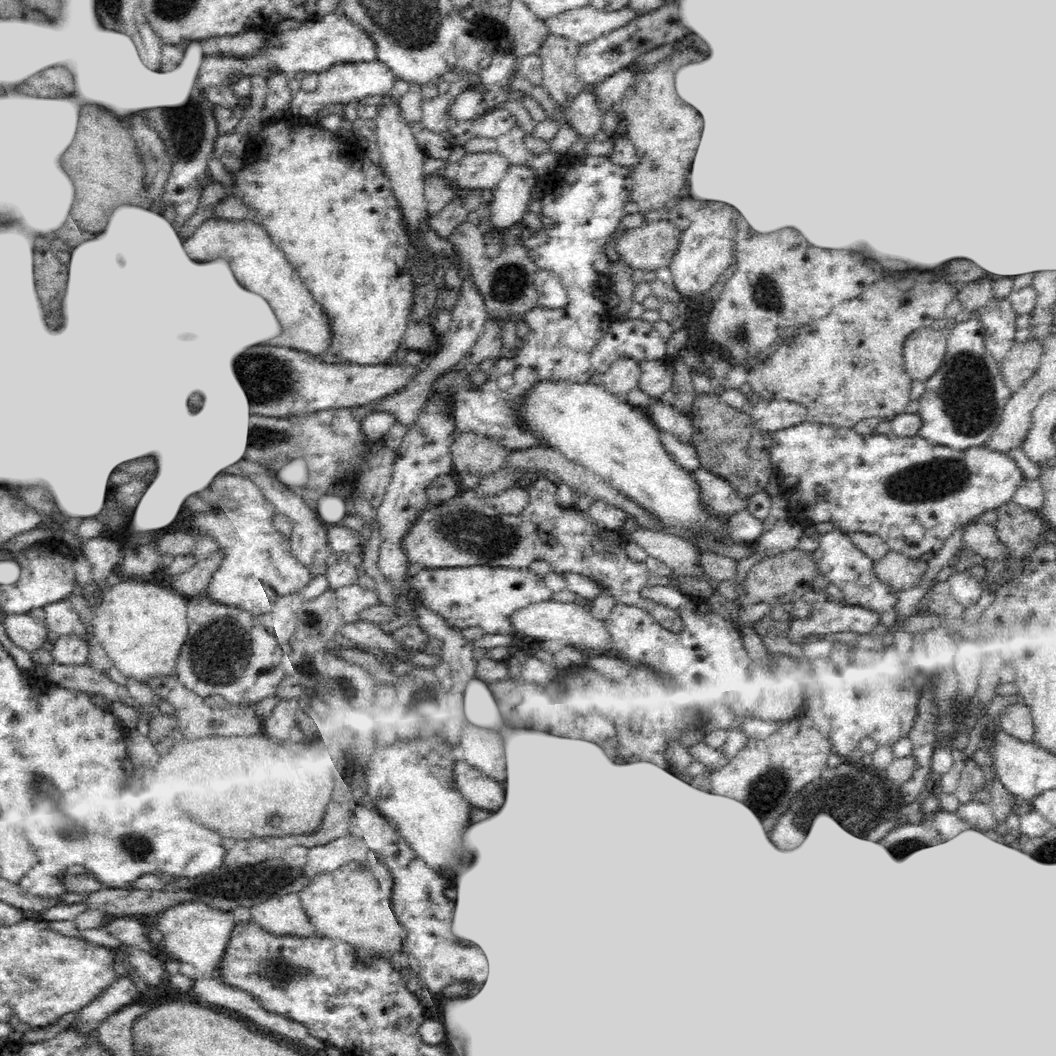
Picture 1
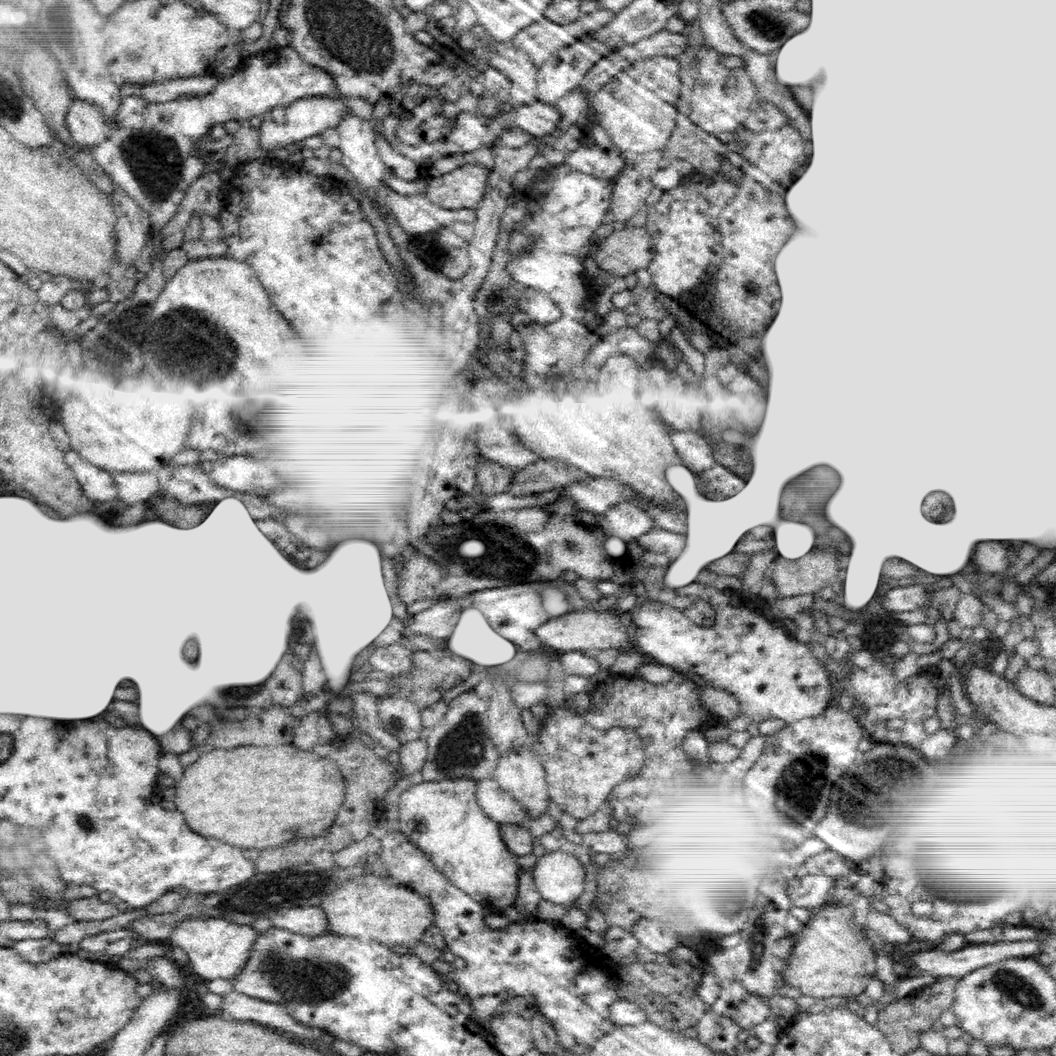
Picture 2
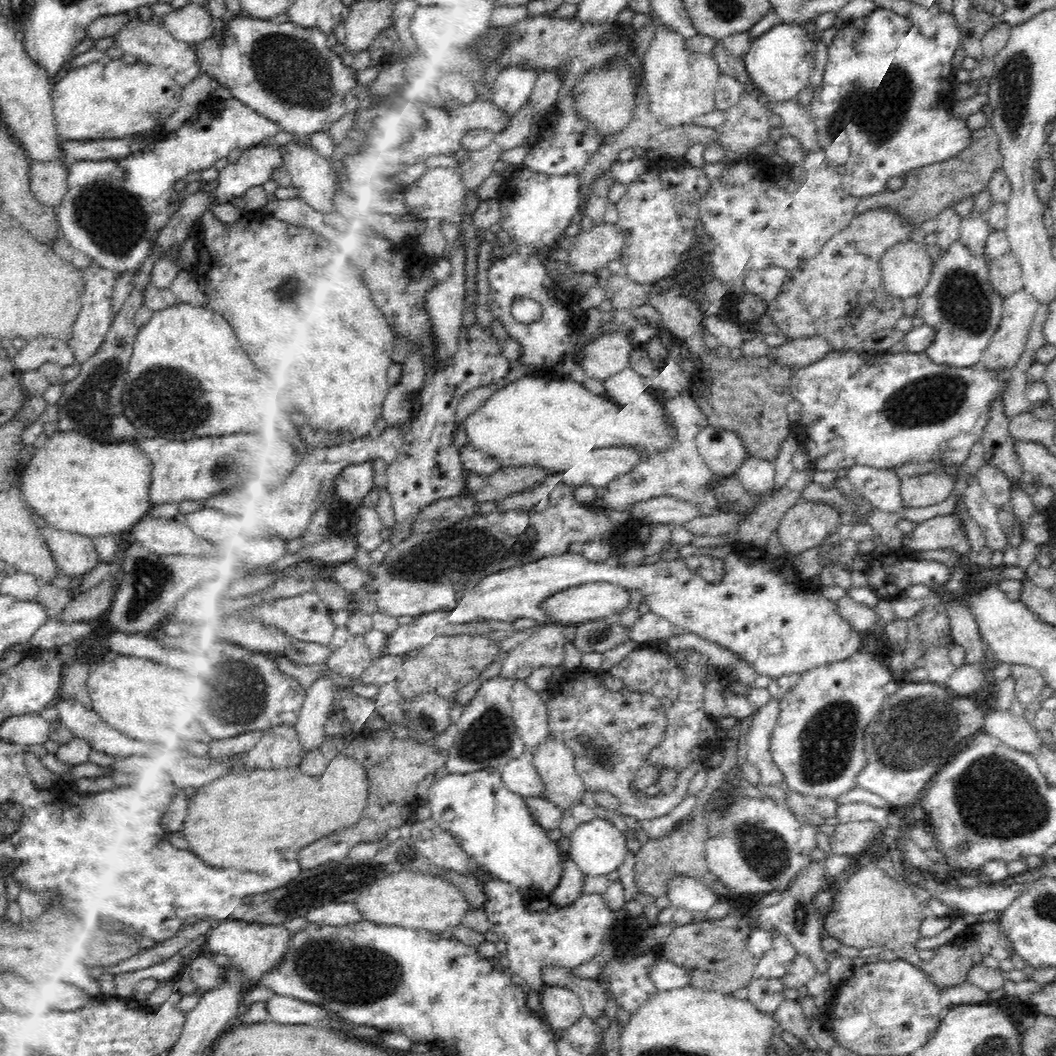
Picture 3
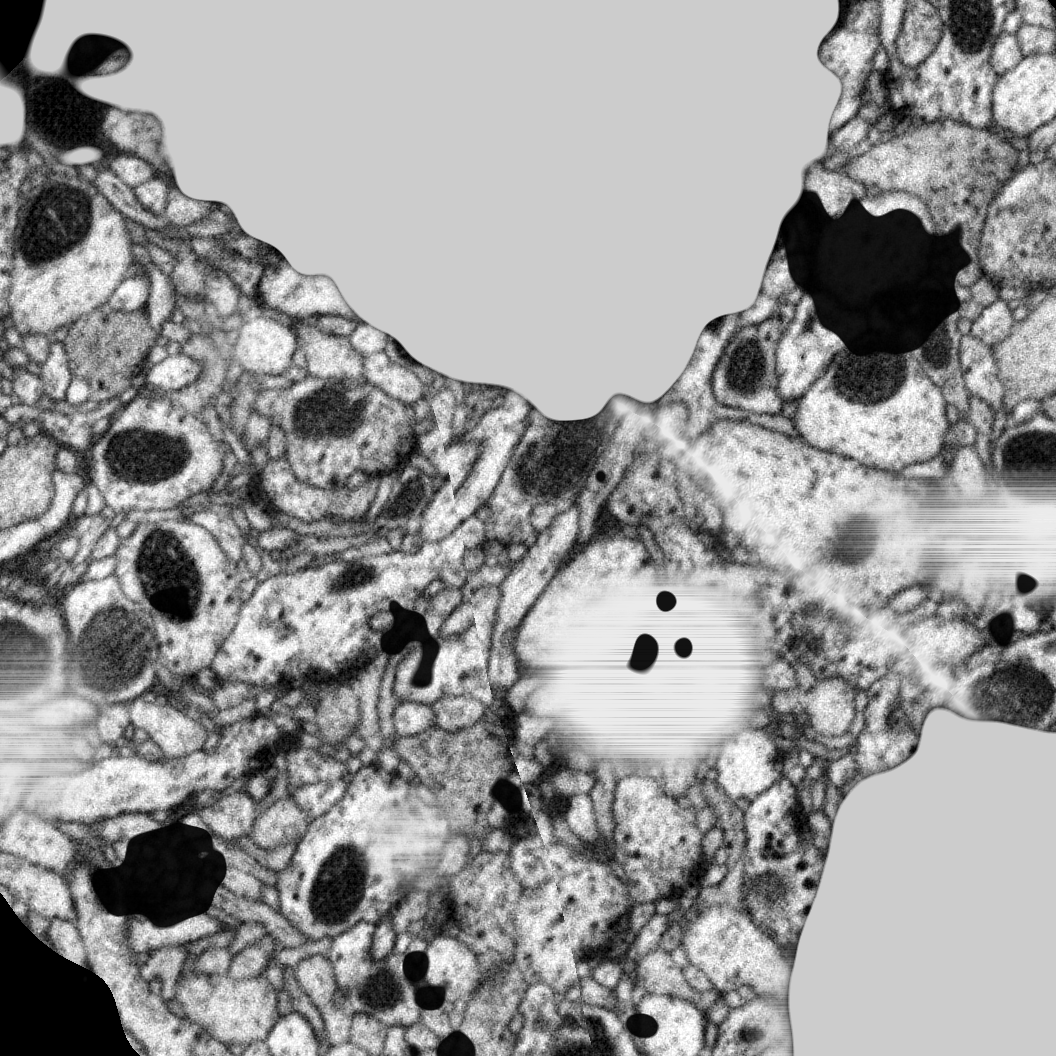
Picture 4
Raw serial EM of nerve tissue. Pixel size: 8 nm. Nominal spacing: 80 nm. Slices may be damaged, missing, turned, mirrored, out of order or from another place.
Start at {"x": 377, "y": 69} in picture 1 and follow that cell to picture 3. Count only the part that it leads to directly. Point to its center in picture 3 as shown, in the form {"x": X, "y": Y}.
{"x": 257, "y": 165}

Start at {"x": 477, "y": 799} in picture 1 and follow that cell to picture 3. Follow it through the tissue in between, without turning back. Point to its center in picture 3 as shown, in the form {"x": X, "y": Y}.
{"x": 519, "y": 776}

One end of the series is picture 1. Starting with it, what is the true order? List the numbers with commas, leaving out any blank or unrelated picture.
1, 2, 3, 4

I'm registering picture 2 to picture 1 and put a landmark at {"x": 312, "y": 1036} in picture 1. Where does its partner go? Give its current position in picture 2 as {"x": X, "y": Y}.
{"x": 352, "y": 1041}

